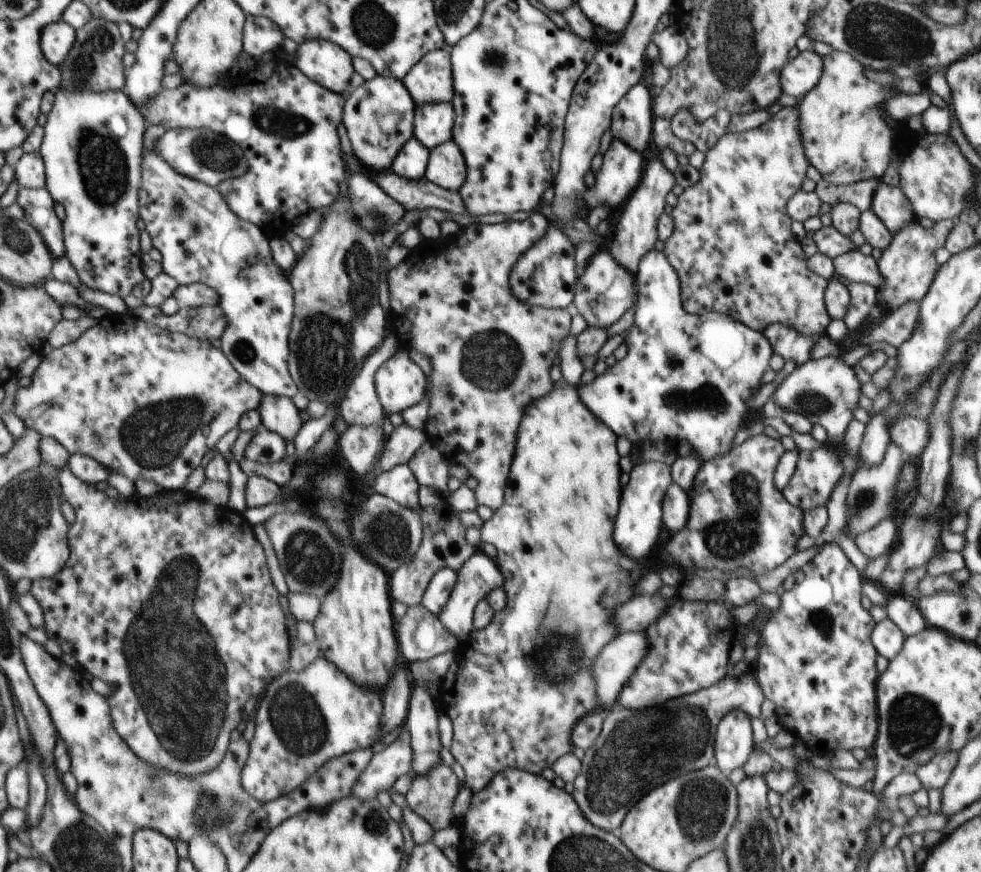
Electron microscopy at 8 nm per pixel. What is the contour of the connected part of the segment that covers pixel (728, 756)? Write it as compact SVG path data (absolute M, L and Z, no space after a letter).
M730 710L728 714L722 717L717 724L715 732L714 756L716 757L716 766L722 770L722 774L728 777L732 770L743 767L755 747L752 741L751 717L744 714L742 710Z

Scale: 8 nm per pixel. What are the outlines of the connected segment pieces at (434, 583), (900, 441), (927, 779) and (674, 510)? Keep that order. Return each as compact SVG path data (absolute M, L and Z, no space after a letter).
M442 568L432 576L421 598L422 606L438 616L446 606L448 598L456 584L458 573L452 568Z
M896 418L890 422L888 432L891 441L898 446L907 458L918 456L924 452L926 444L930 442L930 430L926 419L919 418Z
M958 751L941 752L928 764L920 766L915 774L927 791L931 788L944 788L956 764L958 764Z
M673 482L666 491L662 512L663 524L668 530L671 532L682 530L690 516L690 498L687 491Z

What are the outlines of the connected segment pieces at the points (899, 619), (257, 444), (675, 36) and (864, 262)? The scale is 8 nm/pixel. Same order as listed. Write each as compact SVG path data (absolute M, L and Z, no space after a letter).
M903 593L890 595L888 598L888 604L886 604L888 618L902 630L904 636L920 634L927 627L915 600Z
M259 428L246 447L245 457L260 464L274 464L286 459L286 440L276 432Z
M676 25L665 26L661 32L654 32L651 40L660 50L660 61L669 70L678 66L688 54L688 43Z
M854 249L837 256L833 262L835 272L849 281L870 284L876 289L884 284L884 278L878 272L877 261L872 255L865 256Z

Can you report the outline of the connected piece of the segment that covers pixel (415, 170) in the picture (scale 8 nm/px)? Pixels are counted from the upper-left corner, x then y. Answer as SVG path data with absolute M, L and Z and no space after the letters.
M416 137L410 138L394 158L392 172L408 180L420 180L426 174L430 152Z

